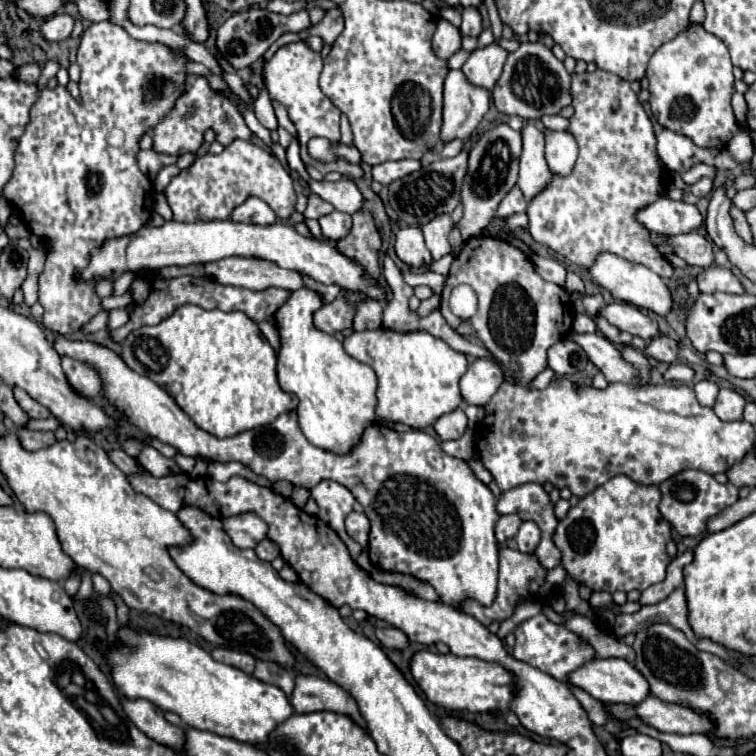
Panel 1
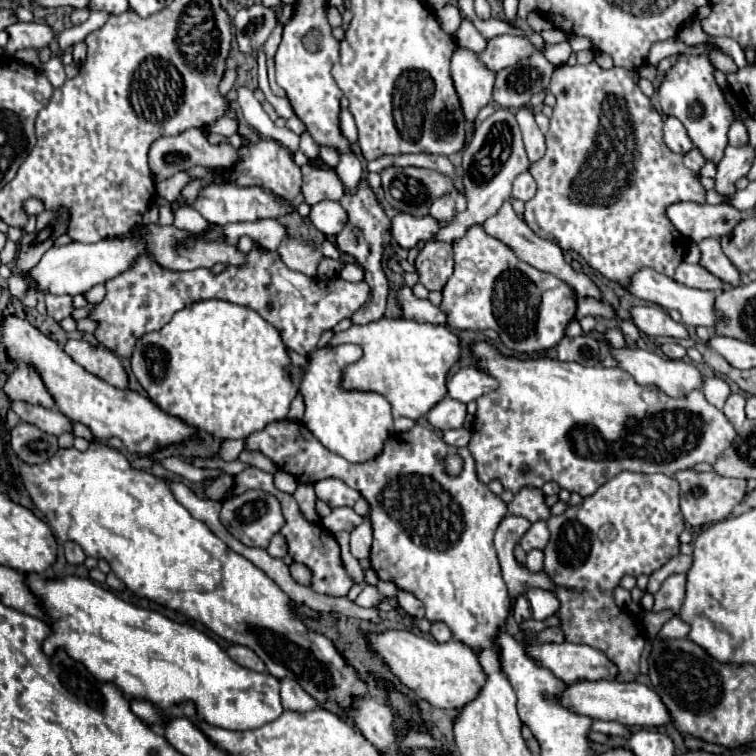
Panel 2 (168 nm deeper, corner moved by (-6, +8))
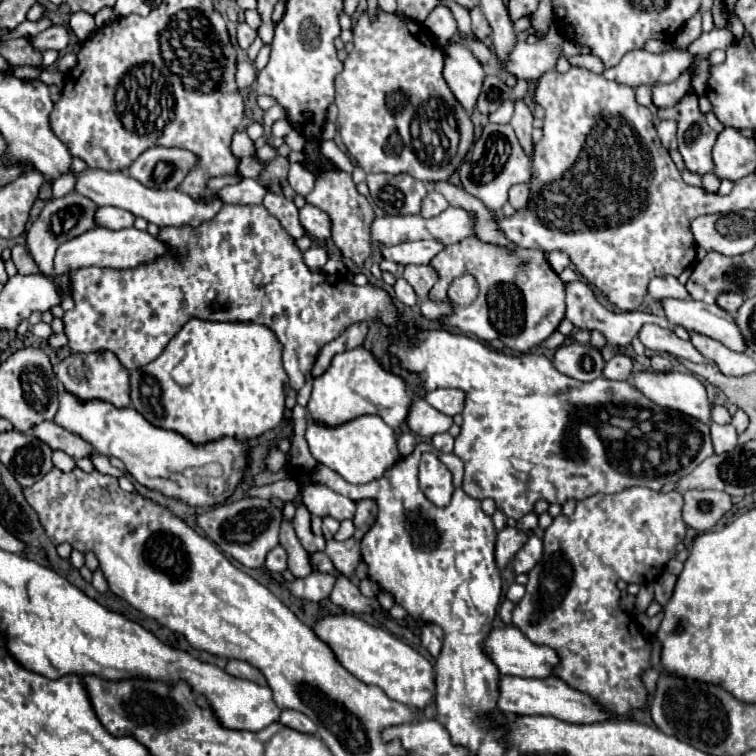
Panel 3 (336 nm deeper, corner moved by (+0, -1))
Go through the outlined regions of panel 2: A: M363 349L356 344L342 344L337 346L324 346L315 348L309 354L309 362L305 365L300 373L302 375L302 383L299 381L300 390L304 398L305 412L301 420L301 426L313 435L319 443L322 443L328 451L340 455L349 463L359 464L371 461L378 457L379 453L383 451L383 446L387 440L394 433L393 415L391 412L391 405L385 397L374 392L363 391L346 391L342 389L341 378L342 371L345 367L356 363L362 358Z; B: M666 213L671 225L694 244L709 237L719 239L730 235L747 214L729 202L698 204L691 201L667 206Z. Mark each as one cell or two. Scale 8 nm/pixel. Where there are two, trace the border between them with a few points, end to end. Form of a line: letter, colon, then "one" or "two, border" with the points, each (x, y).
A: one
B: one

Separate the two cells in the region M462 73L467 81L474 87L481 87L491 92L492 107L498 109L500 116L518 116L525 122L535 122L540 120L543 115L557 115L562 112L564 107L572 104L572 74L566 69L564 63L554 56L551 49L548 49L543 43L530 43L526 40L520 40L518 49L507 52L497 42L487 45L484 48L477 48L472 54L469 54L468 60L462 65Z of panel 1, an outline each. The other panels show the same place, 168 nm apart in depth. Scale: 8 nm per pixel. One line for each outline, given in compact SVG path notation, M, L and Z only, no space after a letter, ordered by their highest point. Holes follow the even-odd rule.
M520 40L518 49L508 52L502 74L498 79L496 86L491 89L492 107L498 109L500 116L518 116L525 122L535 122L540 120L543 115L557 115L562 112L564 107L572 104L572 74L566 69L564 63L554 56L551 49L548 49L543 43L530 43L526 40Z
M497 42L477 48L469 54L468 60L462 65L462 73L474 87L491 92L500 79L507 55L508 52Z

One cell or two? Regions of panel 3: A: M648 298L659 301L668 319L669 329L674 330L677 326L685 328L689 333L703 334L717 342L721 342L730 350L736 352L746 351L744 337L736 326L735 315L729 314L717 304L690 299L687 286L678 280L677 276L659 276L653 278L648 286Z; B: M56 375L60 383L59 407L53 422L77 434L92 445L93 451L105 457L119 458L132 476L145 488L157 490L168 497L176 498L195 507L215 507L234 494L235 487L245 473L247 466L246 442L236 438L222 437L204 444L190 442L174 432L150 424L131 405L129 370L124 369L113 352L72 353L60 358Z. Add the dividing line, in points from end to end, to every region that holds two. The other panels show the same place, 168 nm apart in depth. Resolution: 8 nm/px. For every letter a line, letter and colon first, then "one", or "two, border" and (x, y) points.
A: two, border (689, 299), (664, 297), (658, 300)
B: two, border (61, 388), (71, 391), (81, 399), (99, 397), (110, 401), (117, 407), (130, 405)

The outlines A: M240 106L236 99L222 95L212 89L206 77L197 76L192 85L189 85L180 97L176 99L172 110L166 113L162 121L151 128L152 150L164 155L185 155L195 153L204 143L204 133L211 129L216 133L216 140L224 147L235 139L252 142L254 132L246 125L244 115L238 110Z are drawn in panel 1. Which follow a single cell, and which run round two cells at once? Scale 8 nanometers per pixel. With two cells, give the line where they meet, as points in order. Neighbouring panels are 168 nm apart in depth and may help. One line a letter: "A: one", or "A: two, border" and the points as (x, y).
A: one

